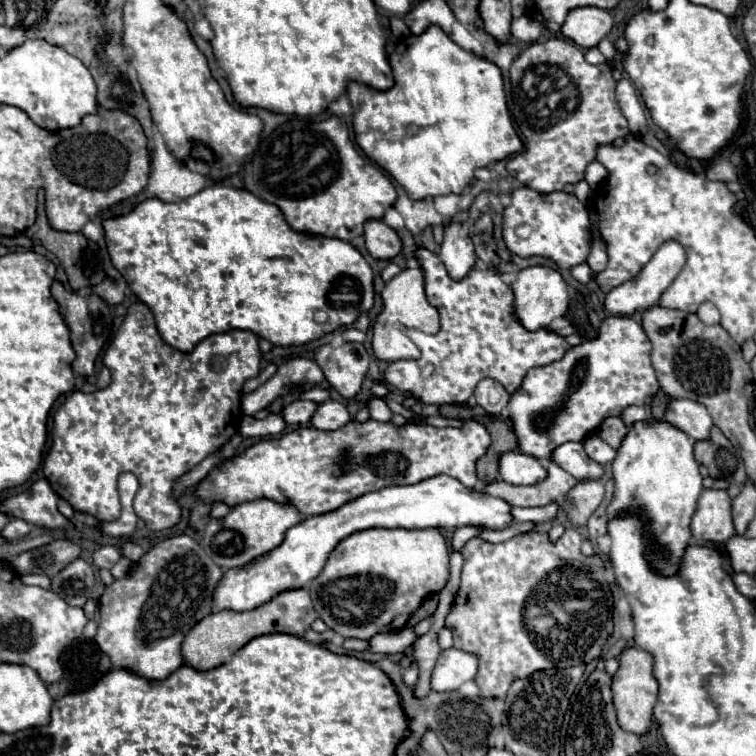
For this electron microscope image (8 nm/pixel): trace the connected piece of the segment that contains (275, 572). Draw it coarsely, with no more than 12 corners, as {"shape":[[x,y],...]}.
{"shape":[[449,475],[371,491],[227,569],[213,611],[305,587],[371,527],[503,529],[511,505]]}

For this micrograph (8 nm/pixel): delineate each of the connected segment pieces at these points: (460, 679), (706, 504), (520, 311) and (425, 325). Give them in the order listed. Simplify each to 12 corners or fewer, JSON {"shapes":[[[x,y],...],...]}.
{"shapes":[[[455,647],[441,651],[433,691],[457,691],[477,673],[477,659]],[[703,489],[691,521],[697,541],[723,543],[735,535],[731,499]],[[533,265],[517,273],[517,319],[549,327],[569,307],[559,271]],[[419,267],[403,269],[381,291],[373,325],[381,361],[419,359],[403,329],[439,331]]]}

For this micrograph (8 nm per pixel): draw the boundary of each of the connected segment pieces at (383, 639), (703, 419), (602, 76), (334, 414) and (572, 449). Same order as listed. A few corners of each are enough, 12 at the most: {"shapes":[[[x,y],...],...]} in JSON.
{"shapes":[[[403,627],[373,635],[369,651],[395,655],[415,643],[415,633]],[[671,399],[665,419],[693,439],[707,439],[709,411],[693,399]],[[557,37],[511,65],[535,191],[581,181],[629,133],[609,63]],[[335,399],[319,403],[311,417],[317,429],[339,429],[351,421]],[[581,443],[555,447],[551,461],[577,481],[599,479],[601,465]]]}

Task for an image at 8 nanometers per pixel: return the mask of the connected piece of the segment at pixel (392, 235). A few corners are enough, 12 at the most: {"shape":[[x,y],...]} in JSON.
{"shape":[[383,219],[365,223],[365,245],[375,259],[391,259],[401,239]]}

